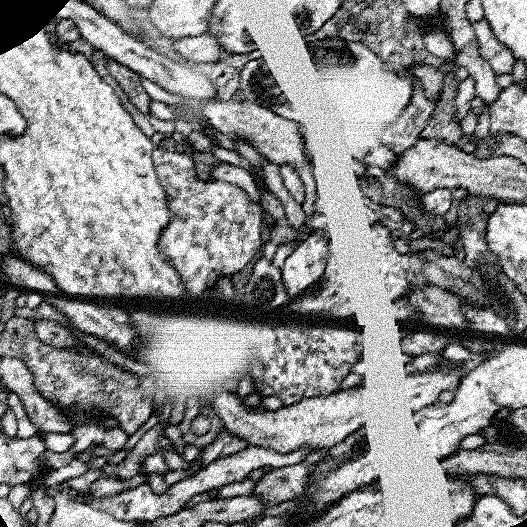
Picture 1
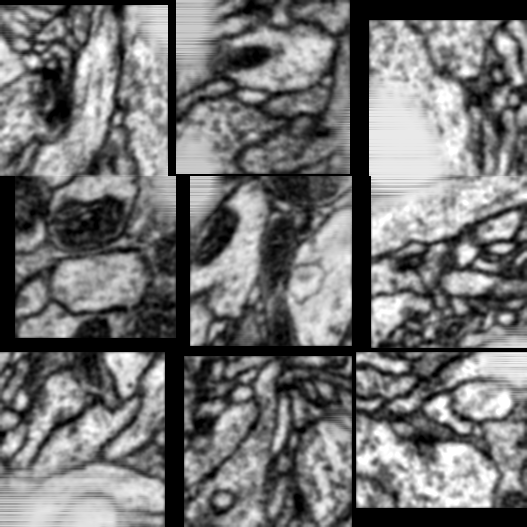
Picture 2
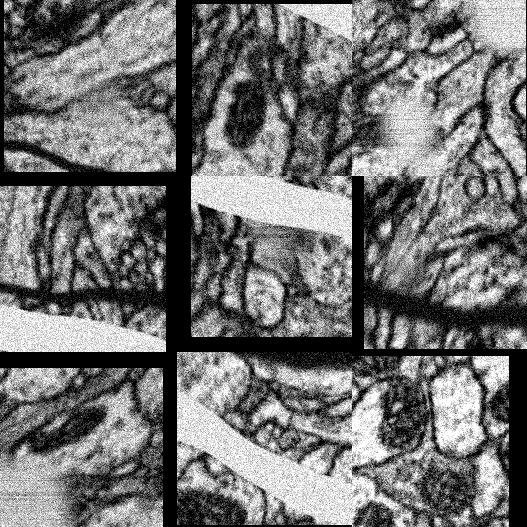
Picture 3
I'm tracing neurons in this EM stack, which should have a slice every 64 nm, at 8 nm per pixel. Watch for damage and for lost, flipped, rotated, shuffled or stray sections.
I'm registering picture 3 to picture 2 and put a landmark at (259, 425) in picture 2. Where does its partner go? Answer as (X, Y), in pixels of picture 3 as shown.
(415, 247)

